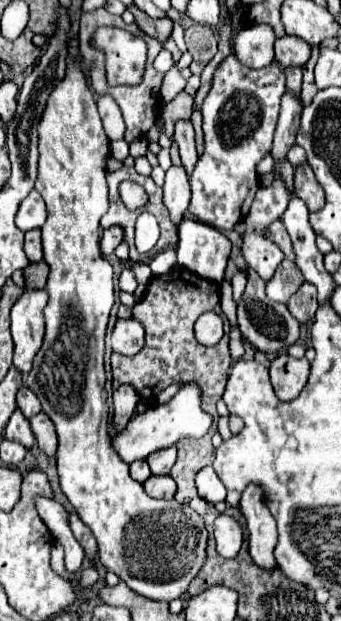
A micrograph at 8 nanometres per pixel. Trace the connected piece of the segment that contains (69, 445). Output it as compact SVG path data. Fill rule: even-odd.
M68 58L68 74L60 86L48 98L48 110L44 110L44 122L40 122L40 174L36 190L42 194L48 220L42 226L43 260L50 266L46 292L50 296L44 308L46 334L44 344L34 356L34 366L26 378L26 386L38 396L42 410L50 416L58 432L56 466L60 476L60 488L78 512L80 520L90 526L98 540L100 562L116 572L122 582L128 584L140 596L150 600L170 602L180 598L194 576L206 562L208 530L202 516L178 500L150 498L142 484L132 480L128 464L120 460L112 446L108 432L108 404L106 404L106 374L104 368L105 334L108 314L114 306L114 270L100 252L100 218L108 210L108 186L106 186L106 158L110 156L108 138L102 128L102 120L96 110L96 100L86 84L80 64Z

